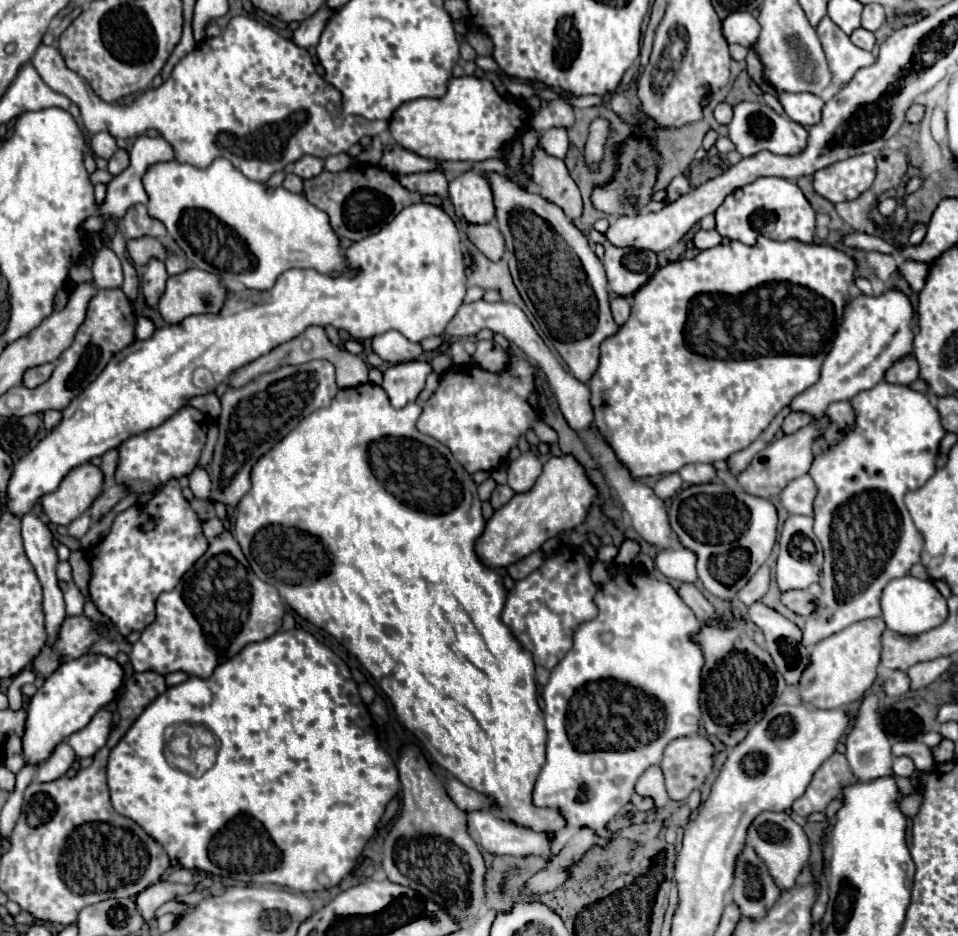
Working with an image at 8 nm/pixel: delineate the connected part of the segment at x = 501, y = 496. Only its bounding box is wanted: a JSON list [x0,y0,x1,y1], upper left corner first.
[490,484,516,510]

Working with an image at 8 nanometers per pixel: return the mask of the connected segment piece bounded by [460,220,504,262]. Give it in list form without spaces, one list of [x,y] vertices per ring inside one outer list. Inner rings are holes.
[[[460,220],[462,228],[468,234],[468,240],[490,260],[500,260],[504,252],[504,238],[500,230],[494,224],[466,224],[466,220]]]

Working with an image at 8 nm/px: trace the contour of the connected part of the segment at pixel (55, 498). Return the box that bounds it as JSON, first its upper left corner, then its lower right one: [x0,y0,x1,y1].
[42,462,104,526]

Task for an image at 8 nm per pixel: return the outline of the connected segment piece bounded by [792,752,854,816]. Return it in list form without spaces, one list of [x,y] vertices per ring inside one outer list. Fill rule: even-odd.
[[[834,752],[814,774],[810,786],[806,788],[804,796],[800,796],[792,810],[800,816],[808,816],[812,812],[824,812],[826,806],[840,794],[842,786],[852,782],[854,776],[850,772],[848,760],[842,752]]]

